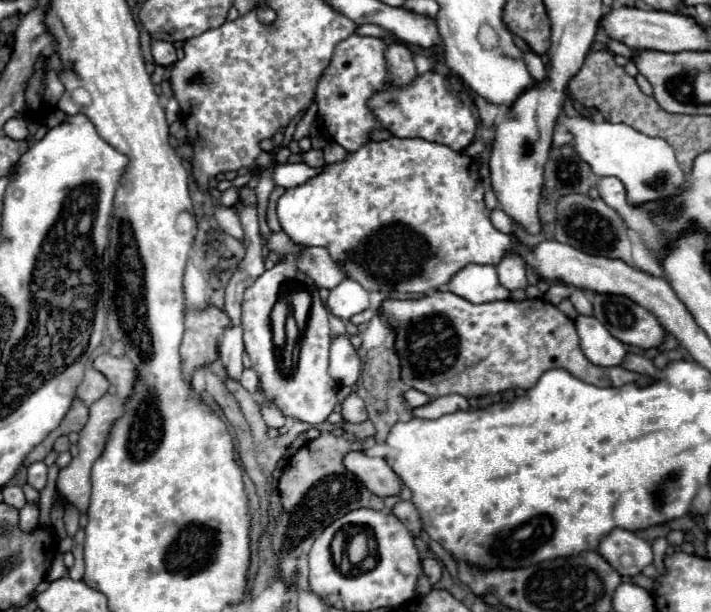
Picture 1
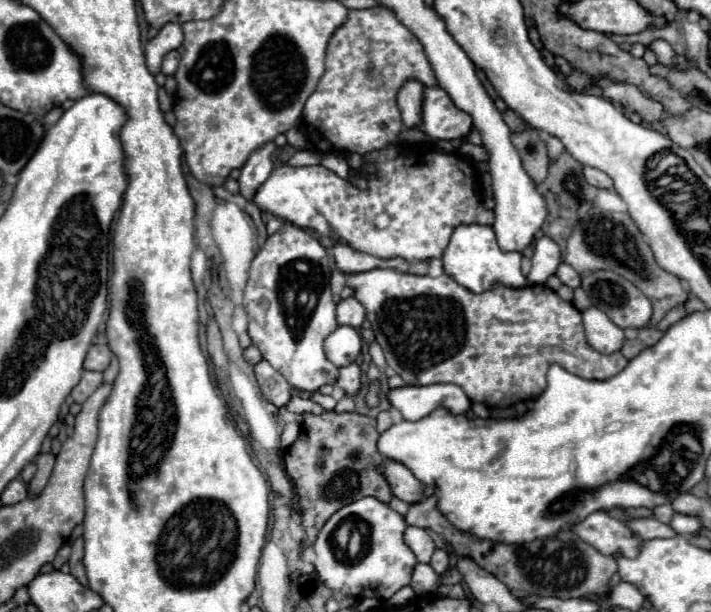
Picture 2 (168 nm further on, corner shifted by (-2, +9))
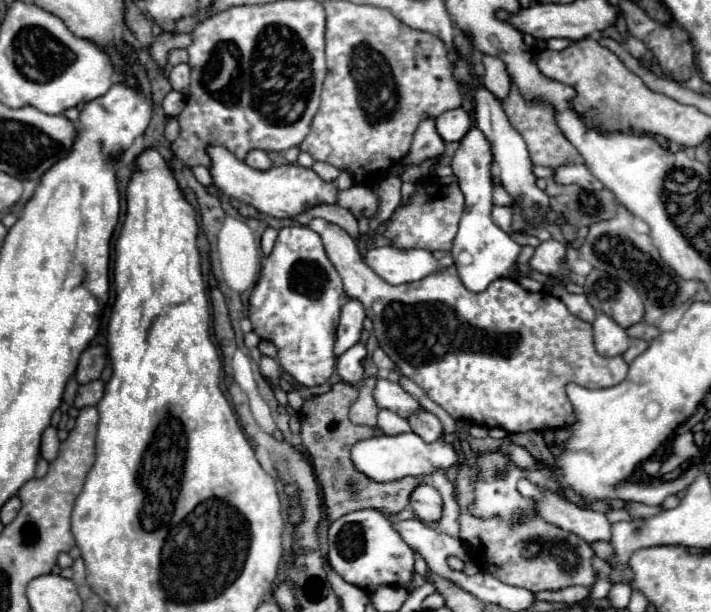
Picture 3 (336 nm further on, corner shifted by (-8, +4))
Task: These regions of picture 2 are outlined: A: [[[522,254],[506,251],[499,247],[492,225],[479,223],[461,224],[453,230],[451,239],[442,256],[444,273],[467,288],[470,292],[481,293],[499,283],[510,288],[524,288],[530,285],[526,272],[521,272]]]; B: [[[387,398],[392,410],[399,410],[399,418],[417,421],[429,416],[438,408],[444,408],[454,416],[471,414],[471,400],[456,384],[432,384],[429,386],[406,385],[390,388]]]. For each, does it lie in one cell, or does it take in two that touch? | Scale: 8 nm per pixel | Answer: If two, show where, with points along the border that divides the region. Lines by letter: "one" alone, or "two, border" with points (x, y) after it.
A: one
B: one

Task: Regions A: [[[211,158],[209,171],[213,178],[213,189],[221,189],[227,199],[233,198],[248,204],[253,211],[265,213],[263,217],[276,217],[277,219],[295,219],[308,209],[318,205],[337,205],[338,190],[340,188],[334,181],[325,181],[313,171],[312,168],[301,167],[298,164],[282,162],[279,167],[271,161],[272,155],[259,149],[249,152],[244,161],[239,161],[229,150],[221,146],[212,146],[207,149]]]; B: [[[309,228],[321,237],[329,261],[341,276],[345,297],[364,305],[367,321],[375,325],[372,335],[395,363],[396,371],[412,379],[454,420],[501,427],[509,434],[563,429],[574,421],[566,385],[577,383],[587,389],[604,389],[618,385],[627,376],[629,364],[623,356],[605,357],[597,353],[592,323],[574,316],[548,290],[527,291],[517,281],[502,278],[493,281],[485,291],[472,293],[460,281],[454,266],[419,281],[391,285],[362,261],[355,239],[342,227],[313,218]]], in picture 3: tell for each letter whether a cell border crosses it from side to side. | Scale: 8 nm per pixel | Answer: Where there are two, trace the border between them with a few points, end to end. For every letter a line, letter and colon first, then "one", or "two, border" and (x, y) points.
A: two, border (244, 162), (252, 168), (260, 170), (275, 165)
B: one

